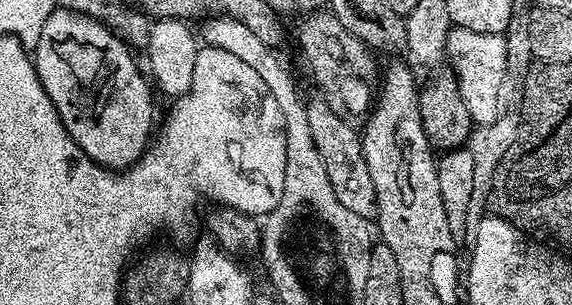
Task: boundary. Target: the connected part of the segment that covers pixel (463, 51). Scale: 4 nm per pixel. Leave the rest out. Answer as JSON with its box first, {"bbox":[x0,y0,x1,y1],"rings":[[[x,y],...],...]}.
{"bbox":[445,27,506,125],"rings":[[[452,27],[447,31],[445,53],[449,71],[455,77],[465,110],[476,125],[489,125],[500,114],[500,87],[506,70],[506,38],[503,34],[481,34],[477,30]]]}

